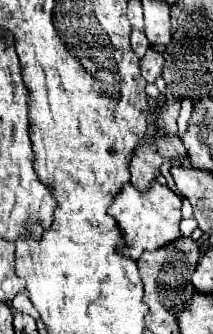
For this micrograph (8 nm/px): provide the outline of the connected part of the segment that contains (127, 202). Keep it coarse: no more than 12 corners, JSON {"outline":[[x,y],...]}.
{"outline":[[127,184],[109,208],[137,260],[181,238],[181,198]]}

